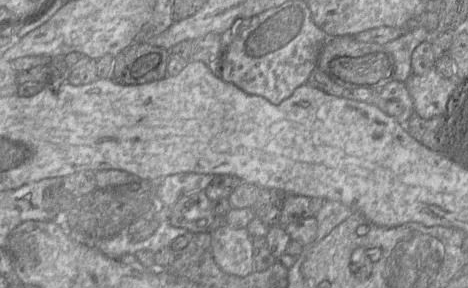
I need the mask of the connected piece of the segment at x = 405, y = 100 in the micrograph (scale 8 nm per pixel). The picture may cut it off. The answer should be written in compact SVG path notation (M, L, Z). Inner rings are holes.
M392 80L383 86L378 91L374 104L400 123L406 123L409 117L415 113L406 83L399 80Z

